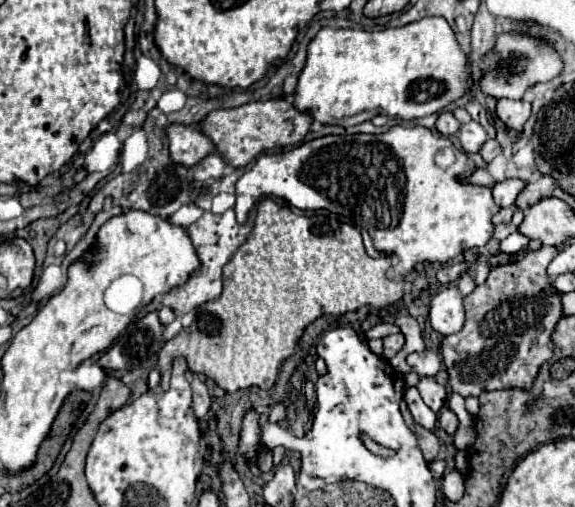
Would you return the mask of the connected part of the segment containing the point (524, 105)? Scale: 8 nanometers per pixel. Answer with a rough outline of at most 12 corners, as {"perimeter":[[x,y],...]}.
{"perimeter":[[497,101],[497,117],[521,131],[531,115],[531,103]]}

